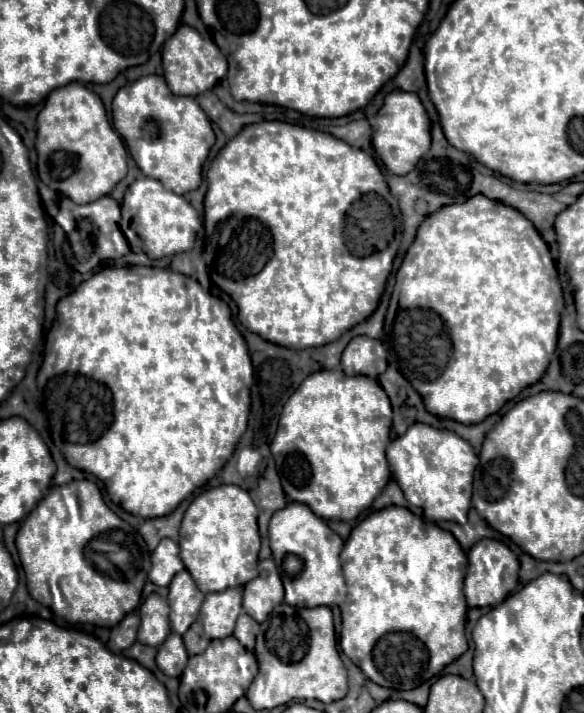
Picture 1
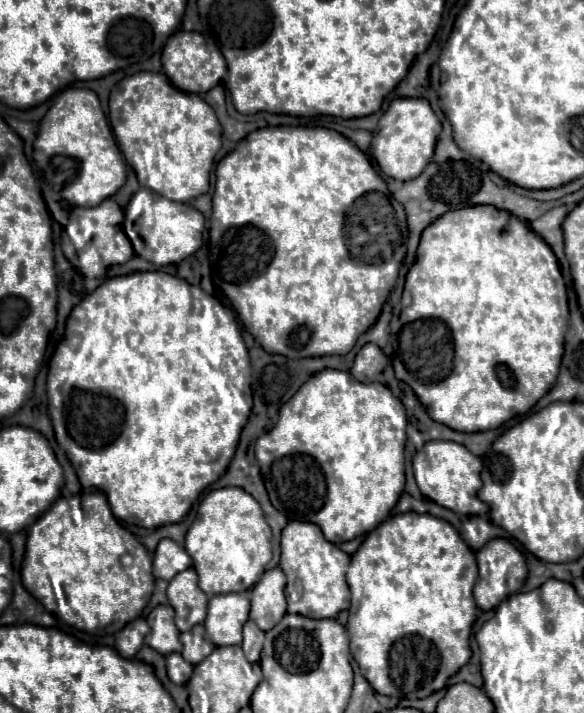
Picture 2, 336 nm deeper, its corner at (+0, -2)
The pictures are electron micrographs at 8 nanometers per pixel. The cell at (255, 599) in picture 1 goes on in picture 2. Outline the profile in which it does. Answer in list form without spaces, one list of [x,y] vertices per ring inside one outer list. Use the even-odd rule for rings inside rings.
[[[272,568],[266,570],[252,588],[250,620],[254,620],[256,626],[264,632],[268,628],[274,628],[286,614],[284,586],[286,586],[284,572],[280,568]]]

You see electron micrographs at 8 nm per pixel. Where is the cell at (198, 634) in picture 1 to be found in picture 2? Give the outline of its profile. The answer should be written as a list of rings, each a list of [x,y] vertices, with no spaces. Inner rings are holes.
[[[198,624],[188,632],[180,634],[180,640],[184,644],[182,648],[182,656],[190,662],[190,664],[198,664],[200,660],[204,660],[204,656],[208,656],[214,650],[214,644],[206,638],[204,626]]]

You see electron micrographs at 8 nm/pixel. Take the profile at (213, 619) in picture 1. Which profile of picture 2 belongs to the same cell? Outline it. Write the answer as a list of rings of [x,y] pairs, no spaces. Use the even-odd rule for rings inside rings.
[[[216,594],[208,602],[208,616],[204,622],[206,636],[216,646],[240,644],[242,626],[248,620],[250,600],[246,594]]]

